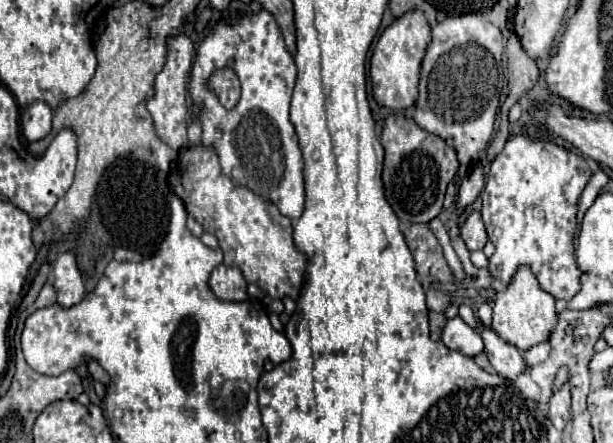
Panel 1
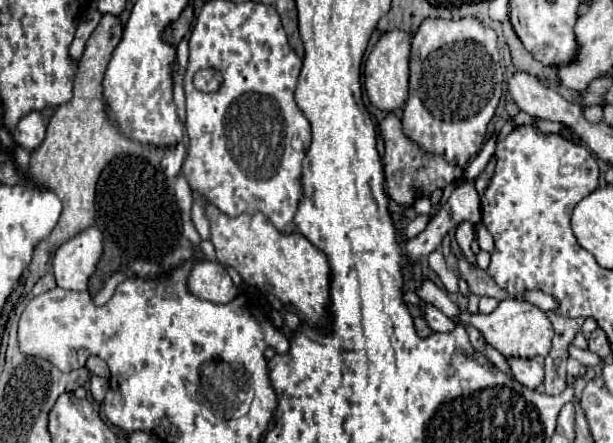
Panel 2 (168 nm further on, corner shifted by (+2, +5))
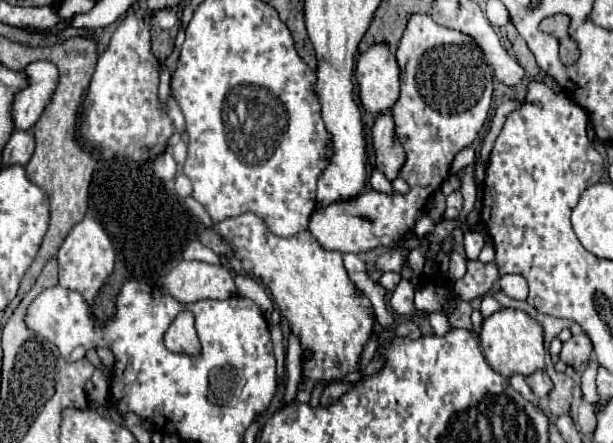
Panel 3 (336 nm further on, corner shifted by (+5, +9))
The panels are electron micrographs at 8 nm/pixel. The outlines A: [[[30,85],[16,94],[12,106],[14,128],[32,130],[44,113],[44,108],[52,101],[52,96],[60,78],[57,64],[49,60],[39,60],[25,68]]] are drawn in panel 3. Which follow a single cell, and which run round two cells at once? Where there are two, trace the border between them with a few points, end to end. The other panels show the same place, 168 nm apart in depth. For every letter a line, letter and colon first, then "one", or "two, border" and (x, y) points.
A: one

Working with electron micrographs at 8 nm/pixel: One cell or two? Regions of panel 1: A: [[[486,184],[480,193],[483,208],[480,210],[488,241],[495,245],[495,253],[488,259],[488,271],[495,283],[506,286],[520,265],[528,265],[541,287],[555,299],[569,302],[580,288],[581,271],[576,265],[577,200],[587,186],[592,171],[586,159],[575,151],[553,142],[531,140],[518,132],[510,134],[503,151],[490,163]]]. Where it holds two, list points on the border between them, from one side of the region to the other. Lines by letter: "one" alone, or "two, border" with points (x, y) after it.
A: one

